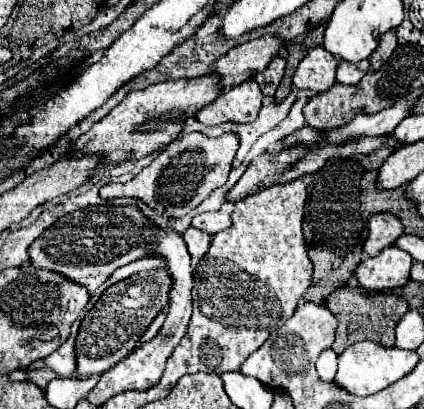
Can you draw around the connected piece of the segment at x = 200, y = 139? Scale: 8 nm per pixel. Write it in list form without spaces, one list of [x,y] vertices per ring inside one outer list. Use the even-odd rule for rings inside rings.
[[[201,132],[183,134],[181,138],[175,138],[167,148],[163,148],[159,156],[149,166],[145,166],[133,180],[125,184],[105,184],[99,196],[105,200],[117,196],[131,196],[155,208],[159,216],[169,216],[169,218],[185,216],[199,202],[203,202],[211,194],[211,190],[225,184],[237,148],[239,148],[239,136],[233,132],[227,132],[219,138],[209,138]]]

